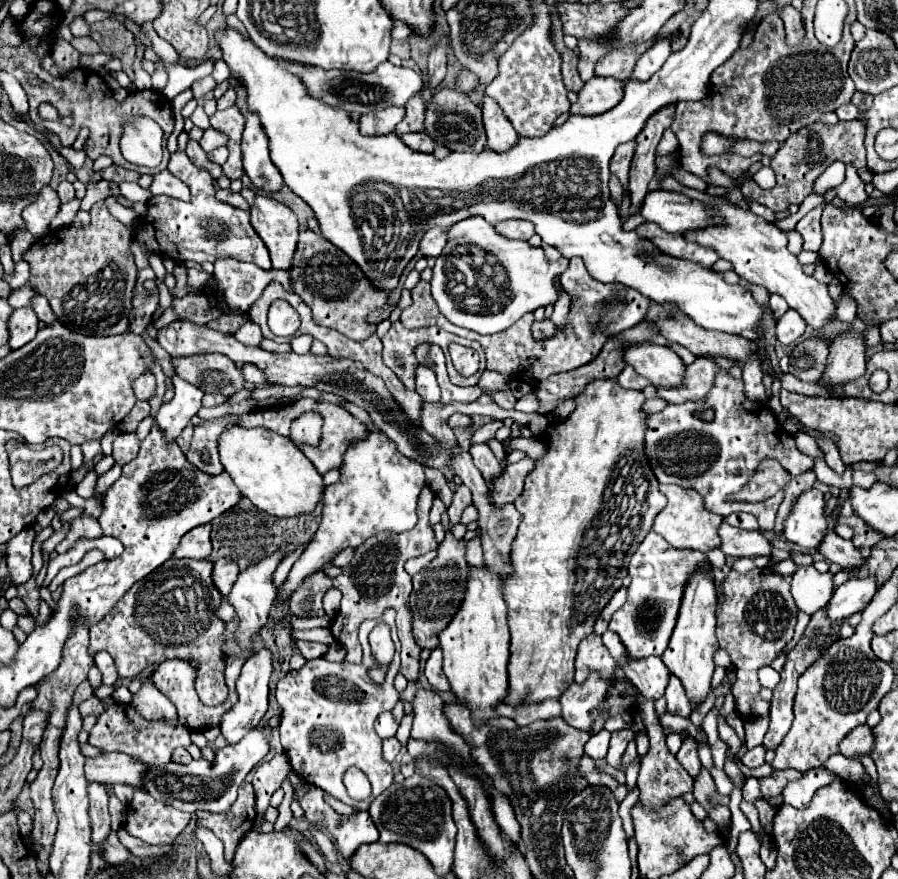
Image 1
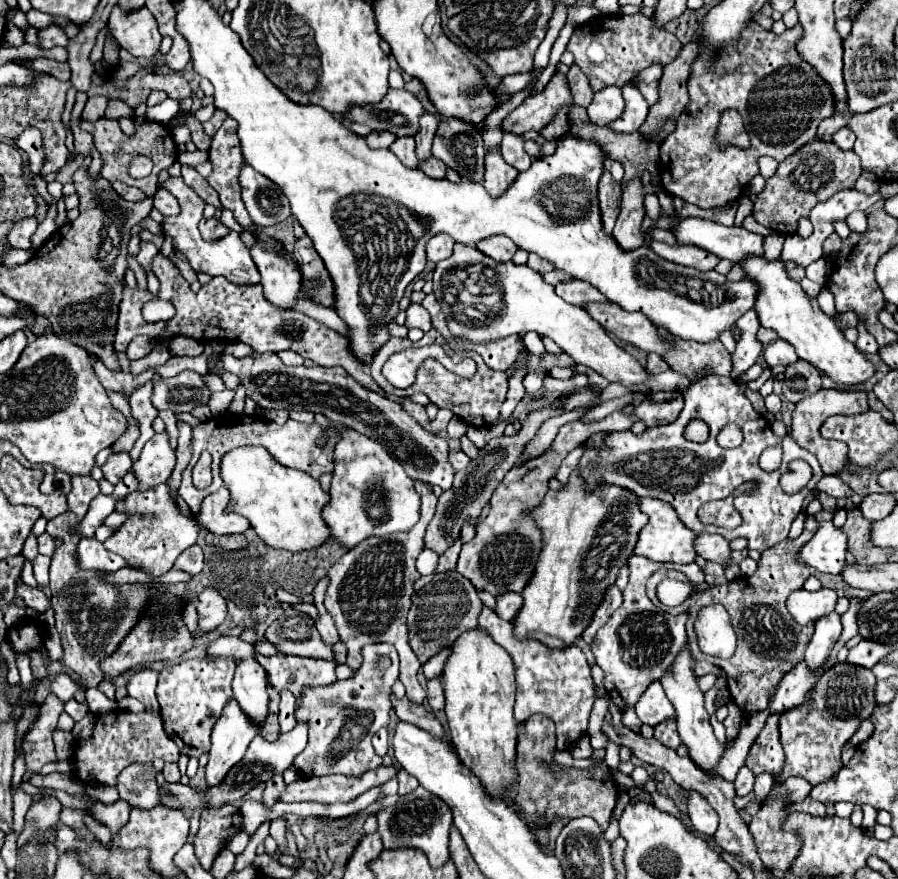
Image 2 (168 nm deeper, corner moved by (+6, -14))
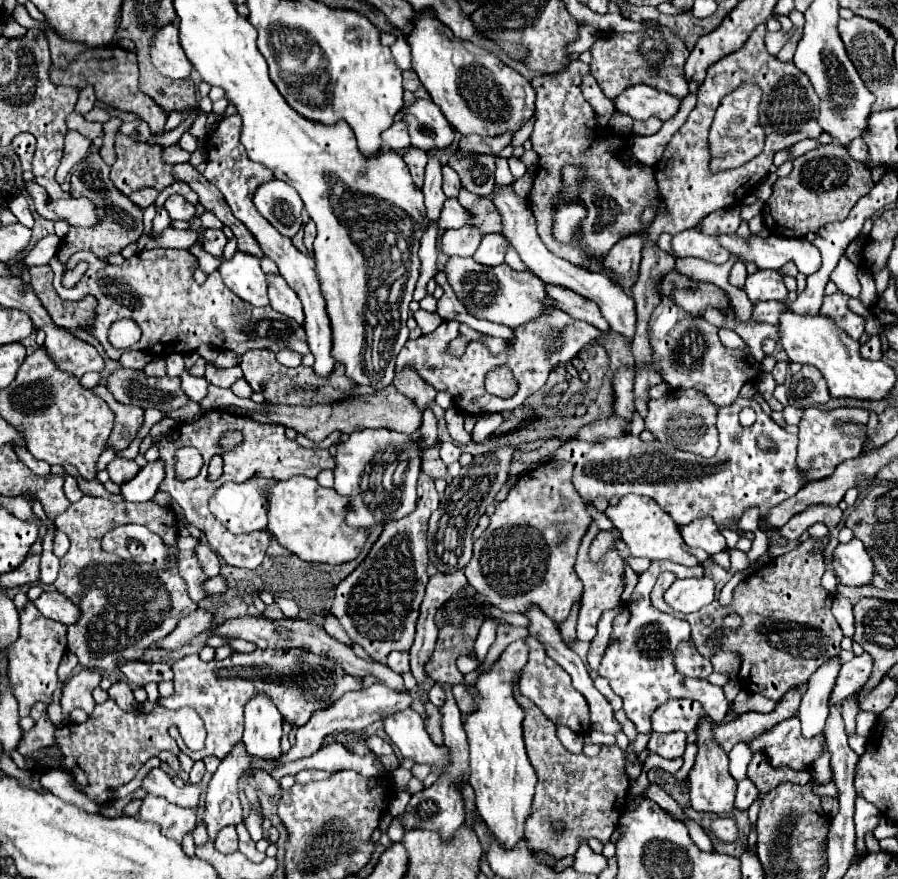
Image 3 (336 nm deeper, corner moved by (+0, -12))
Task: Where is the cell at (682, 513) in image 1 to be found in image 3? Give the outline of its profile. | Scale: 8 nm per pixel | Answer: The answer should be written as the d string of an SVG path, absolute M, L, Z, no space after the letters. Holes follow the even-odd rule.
M636 494L622 496L620 502L616 506L608 506L604 514L620 530L624 544L630 548L630 556L634 556L634 558L646 556L650 560L672 560L682 566L698 566L700 564L692 554L688 554L682 548L684 540L680 536L680 528L670 520L670 516L658 504L654 504L654 500L650 500L646 496L636 496Z

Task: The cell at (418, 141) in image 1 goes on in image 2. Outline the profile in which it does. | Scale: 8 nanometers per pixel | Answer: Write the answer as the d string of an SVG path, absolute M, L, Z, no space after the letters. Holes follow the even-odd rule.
M430 156L430 158L426 158L426 160L420 160L420 162L418 162L418 168L420 168L426 176L430 176L430 178L444 178L444 172L446 172L444 162L440 162L440 160L434 158L434 156Z

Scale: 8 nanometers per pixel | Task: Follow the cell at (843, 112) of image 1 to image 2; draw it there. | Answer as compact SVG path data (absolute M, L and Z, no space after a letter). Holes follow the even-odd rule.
M848 126L834 132L832 138L834 138L834 144L838 144L842 150L850 150L854 144L854 134L852 134L852 130L848 130Z

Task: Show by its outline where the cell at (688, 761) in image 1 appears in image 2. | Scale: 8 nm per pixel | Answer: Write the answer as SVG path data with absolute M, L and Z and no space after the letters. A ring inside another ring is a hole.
M688 790L688 816L692 820L692 826L698 834L712 836L718 828L718 814L712 806L708 806L708 800L702 794L696 794L694 790Z

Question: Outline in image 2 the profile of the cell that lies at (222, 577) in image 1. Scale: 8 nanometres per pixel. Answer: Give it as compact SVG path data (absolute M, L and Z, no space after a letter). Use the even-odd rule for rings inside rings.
M206 586L204 592L198 596L196 608L198 608L198 616L200 616L200 630L204 630L204 632L218 628L228 614L226 612L228 606L226 606L224 598L220 596L220 592L212 590L212 586Z

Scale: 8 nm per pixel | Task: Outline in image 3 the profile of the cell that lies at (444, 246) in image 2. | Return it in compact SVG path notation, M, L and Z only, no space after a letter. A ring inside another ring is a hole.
M458 228L446 230L442 236L442 250L448 256L474 256L478 244L482 240L482 232L478 228Z

